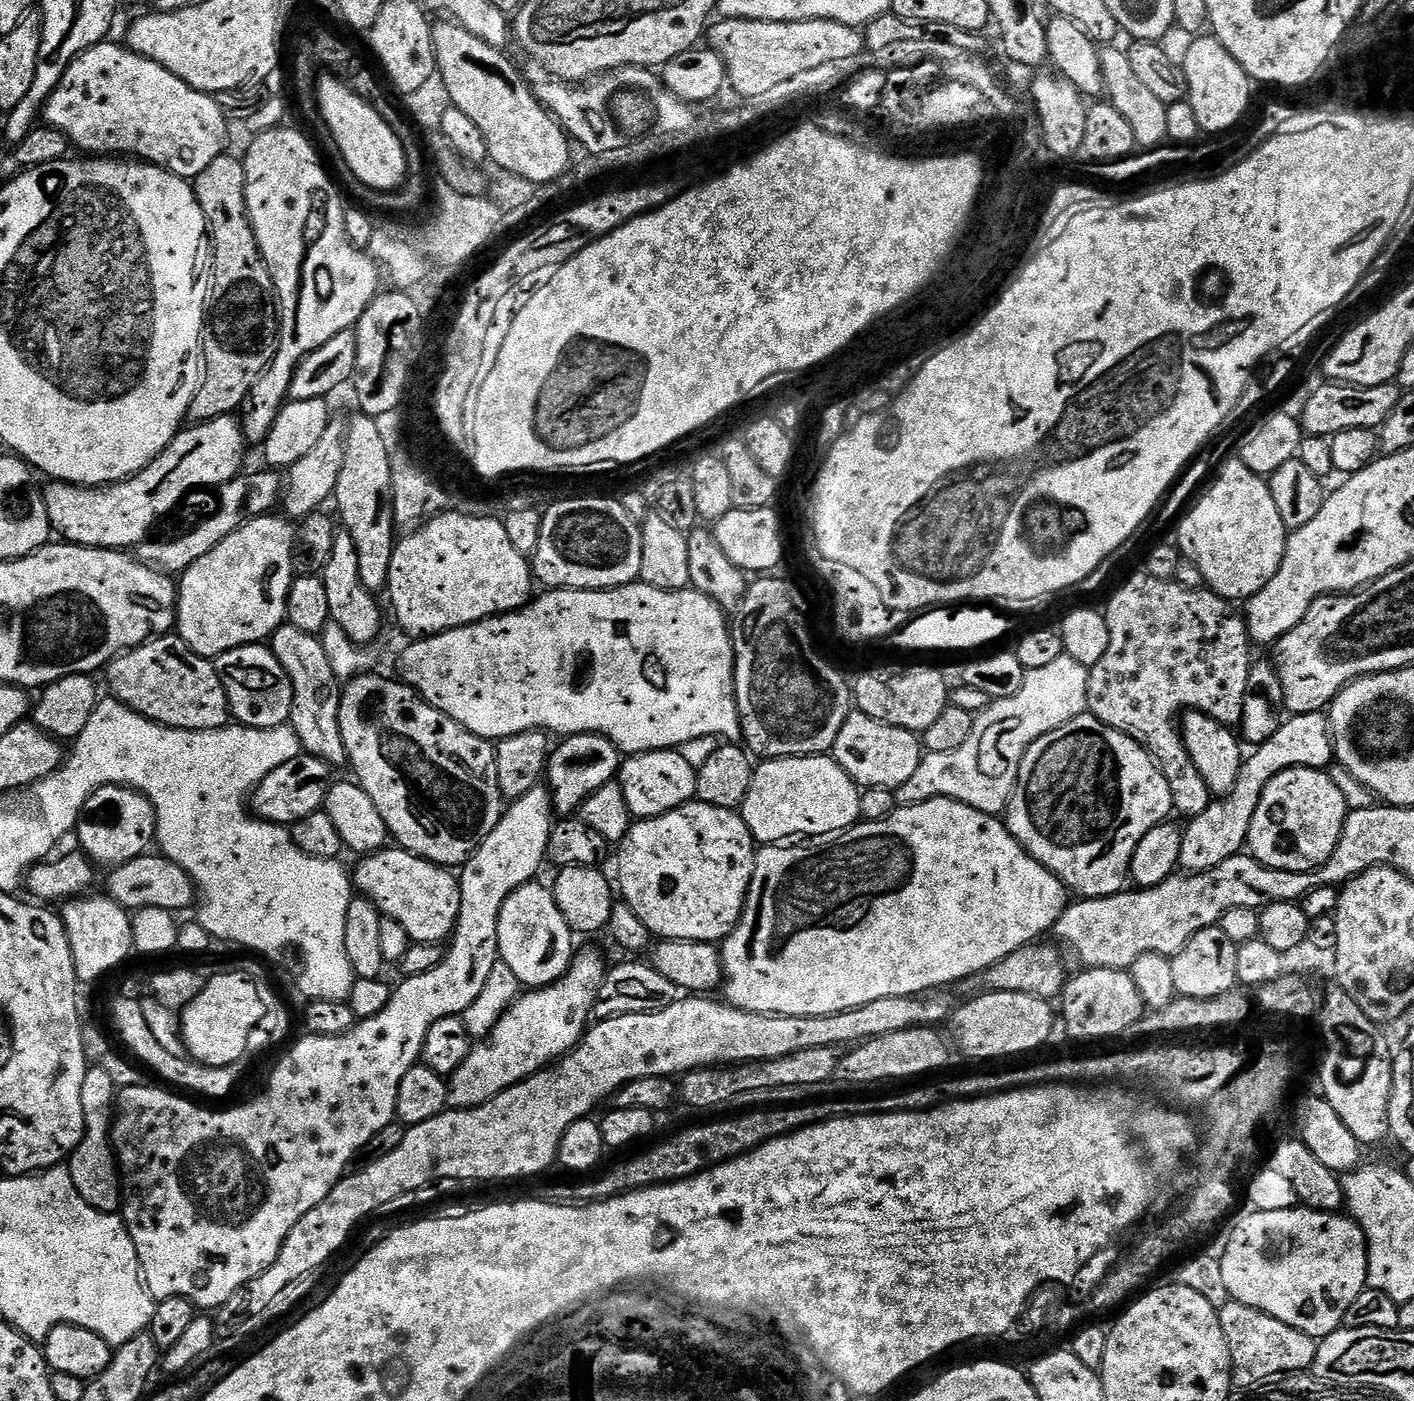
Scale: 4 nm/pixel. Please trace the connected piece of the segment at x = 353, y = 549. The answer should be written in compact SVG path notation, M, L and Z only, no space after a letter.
M337 531L334 538L334 551L330 554L330 562L326 562L326 570L322 573L327 597L329 599L329 618L346 633L350 642L361 646L372 646L380 636L380 627L384 624L384 616L380 613L377 597L362 584L358 570L358 546L354 546L354 538L346 531Z

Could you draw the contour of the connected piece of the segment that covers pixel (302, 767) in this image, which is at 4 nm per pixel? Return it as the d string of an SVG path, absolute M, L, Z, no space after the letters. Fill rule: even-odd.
M301 754L298 758L290 758L290 762L282 762L278 770L272 770L256 787L250 797L251 811L261 820L285 826L310 818L310 814L319 812L324 807L328 789L334 780L332 772L333 765L317 756Z

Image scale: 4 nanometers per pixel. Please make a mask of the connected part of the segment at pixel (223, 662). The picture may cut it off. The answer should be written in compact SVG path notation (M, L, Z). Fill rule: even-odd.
M244 644L215 657L214 663L228 695L231 715L245 728L282 728L291 721L292 680L271 647Z

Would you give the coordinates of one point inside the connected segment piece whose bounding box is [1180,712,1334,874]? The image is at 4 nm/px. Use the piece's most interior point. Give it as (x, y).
(1305, 741)

